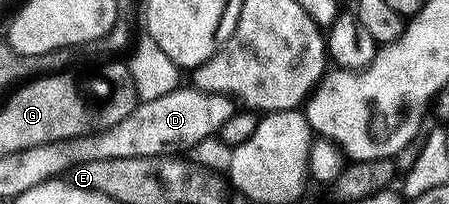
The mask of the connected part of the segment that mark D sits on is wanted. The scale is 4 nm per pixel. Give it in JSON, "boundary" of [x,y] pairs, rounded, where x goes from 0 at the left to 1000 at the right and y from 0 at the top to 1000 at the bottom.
{"boundary":[[[396,431],[372,466],[330,500],[312,495],[292,559],[292,623],[278,657],[281,691],[305,716],[307,770],[390,765],[416,745],[423,716],[459,686],[468,657],[486,662],[499,608],[528,549],[528,500],[512,461],[477,461],[432,431]]]}

